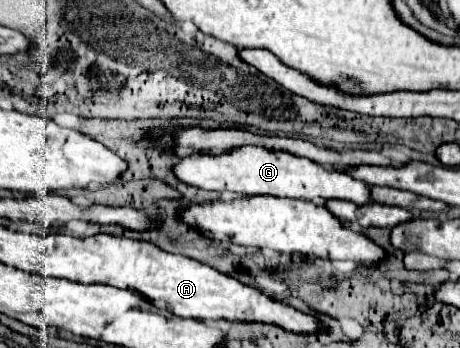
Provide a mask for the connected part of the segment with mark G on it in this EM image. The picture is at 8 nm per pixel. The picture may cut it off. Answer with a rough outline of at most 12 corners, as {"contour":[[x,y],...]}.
{"contour":[[265,147],[179,159],[179,181],[245,195],[369,203],[345,171]]}

